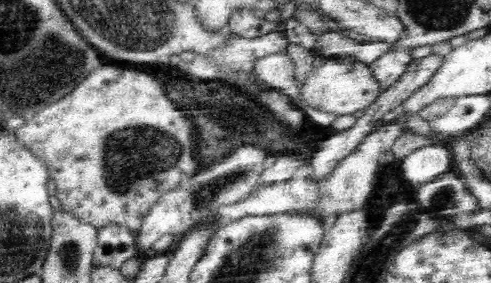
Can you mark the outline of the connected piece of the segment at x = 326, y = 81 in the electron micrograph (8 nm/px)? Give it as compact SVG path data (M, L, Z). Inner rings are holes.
M325 60L325 64L317 70L309 72L309 78L305 80L301 88L303 100L323 112L336 114L337 116L353 115L356 110L365 110L377 100L381 94L381 83L374 75L370 65L364 62L353 62L353 64L341 64L343 60Z

